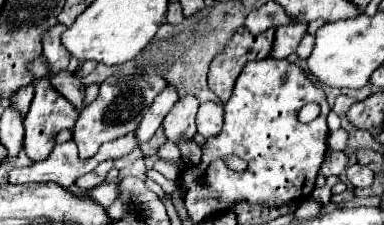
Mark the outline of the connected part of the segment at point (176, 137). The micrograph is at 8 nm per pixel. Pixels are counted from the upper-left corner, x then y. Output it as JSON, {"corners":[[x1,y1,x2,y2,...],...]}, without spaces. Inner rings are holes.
{"corners":[[183,98,179,100,171,112,163,120,163,132,165,138,179,144,181,140,191,142,195,138,195,114,197,114,199,102,197,98]]}

